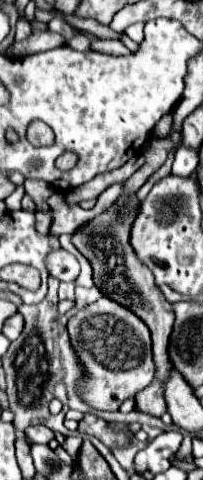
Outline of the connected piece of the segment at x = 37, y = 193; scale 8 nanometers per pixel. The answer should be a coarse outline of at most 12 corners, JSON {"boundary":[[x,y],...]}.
{"boundary":[[25,180],[25,192],[41,210],[45,204],[53,188],[43,180]]}

